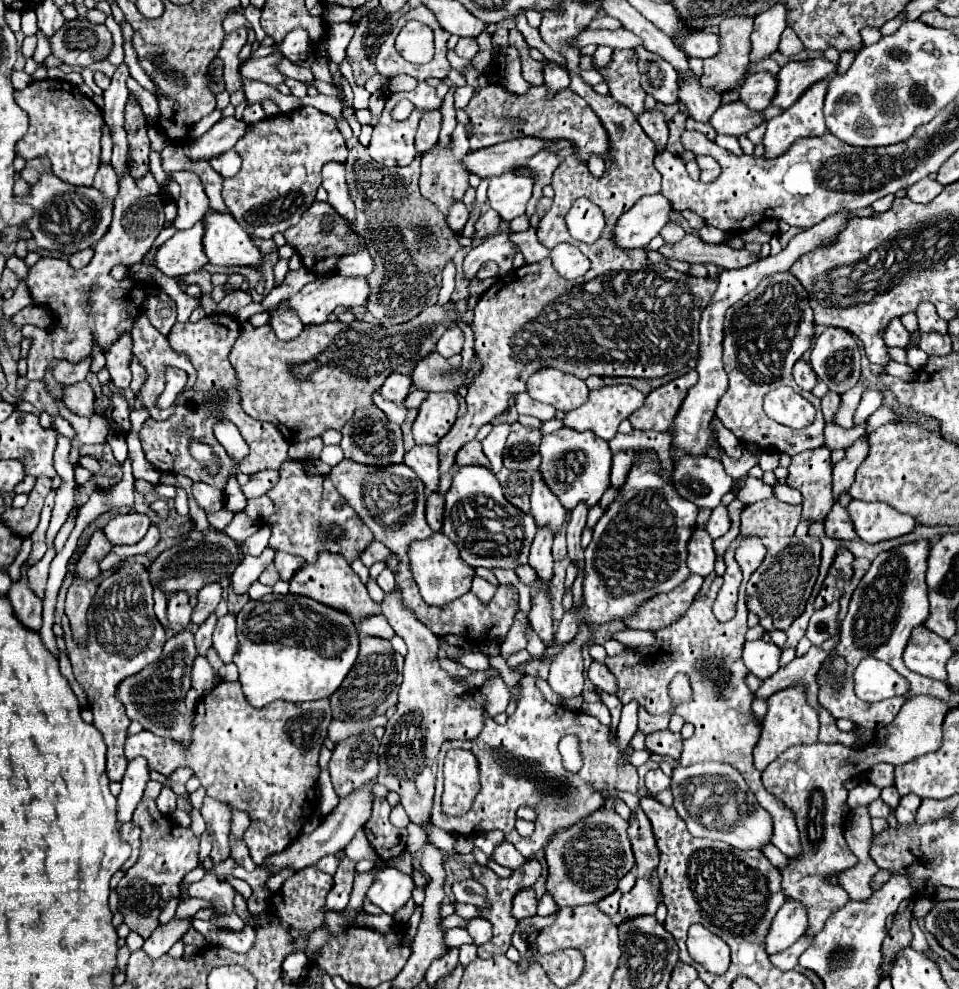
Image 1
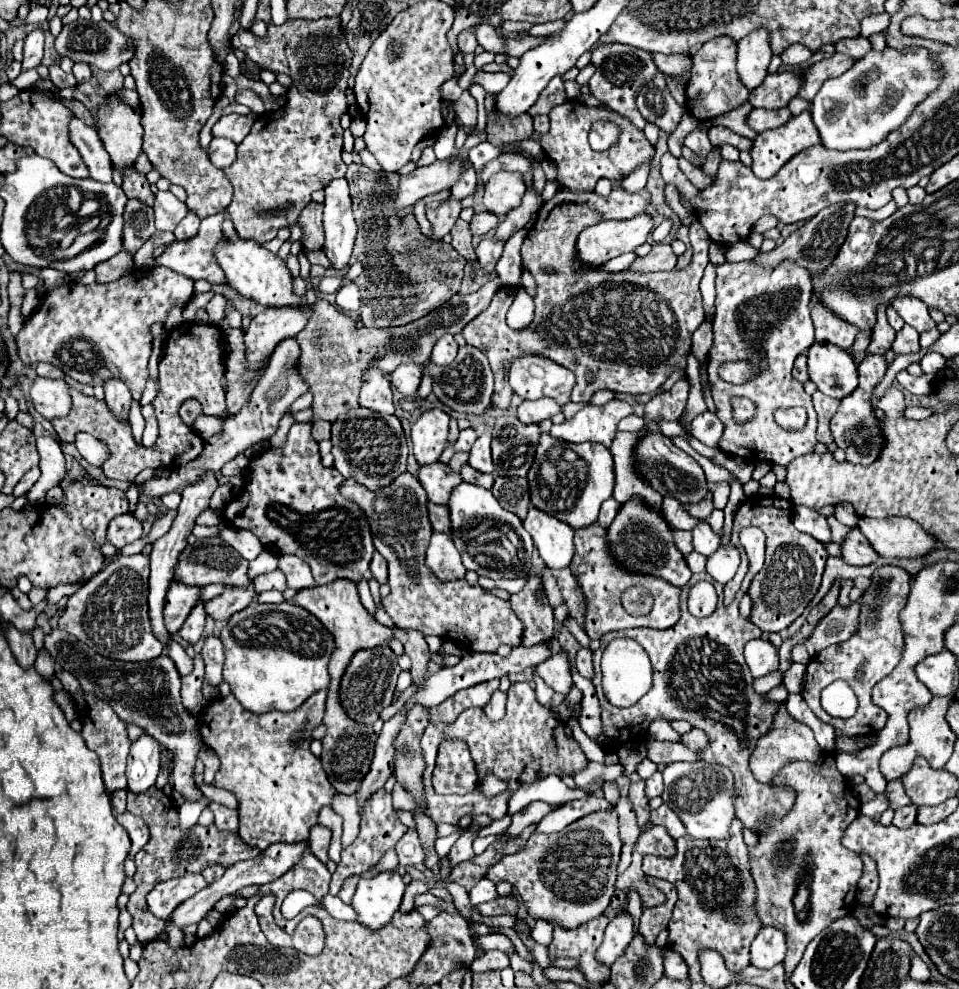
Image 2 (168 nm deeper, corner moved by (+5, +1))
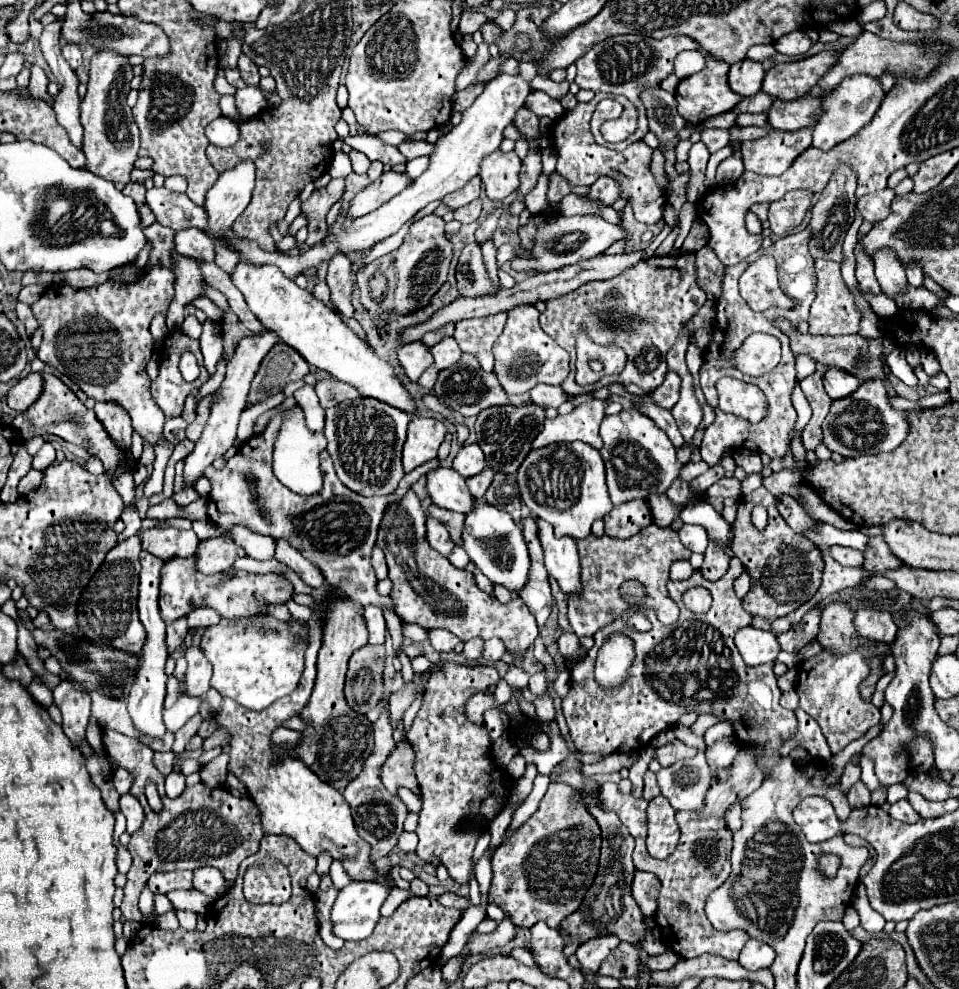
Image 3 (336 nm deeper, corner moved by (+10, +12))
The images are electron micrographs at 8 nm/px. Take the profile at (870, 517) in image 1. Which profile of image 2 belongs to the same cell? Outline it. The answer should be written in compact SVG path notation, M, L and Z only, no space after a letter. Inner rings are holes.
M907 517L859 519L859 529L881 557L921 559L937 549L937 541Z

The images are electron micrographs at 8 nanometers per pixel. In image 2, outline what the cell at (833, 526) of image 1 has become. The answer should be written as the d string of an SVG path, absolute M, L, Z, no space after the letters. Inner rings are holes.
M855 527L849 533L849 537L841 545L841 549L843 549L843 561L849 565L855 565L855 567L871 565L871 563L877 563L877 559L879 559L879 555L875 553L875 549L867 541L867 537L859 531L859 527Z

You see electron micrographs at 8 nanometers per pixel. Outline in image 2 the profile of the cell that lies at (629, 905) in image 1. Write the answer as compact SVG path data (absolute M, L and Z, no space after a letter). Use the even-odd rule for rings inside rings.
M623 911L615 915L605 929L603 943L595 951L599 963L603 963L605 967L611 967L615 959L623 955L631 939L633 939L633 917L627 911Z

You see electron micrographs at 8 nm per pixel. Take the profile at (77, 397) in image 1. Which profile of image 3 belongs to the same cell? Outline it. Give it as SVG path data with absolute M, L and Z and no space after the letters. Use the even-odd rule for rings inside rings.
M30 372L28 376L20 378L20 382L8 392L8 406L16 412L28 410L42 394L44 378L40 372Z

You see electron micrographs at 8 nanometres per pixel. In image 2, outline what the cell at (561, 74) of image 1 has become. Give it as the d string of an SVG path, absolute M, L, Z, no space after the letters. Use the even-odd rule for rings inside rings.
M557 77L557 79L553 79L553 81L545 87L545 91L539 95L537 103L529 109L529 115L535 117L535 115L549 113L553 107L565 103L565 99L567 99L567 97L565 97L565 85L563 85L561 77Z

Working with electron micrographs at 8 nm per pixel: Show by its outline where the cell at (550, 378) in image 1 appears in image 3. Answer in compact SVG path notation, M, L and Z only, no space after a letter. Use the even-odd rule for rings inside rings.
M520 304L518 308L508 310L504 332L494 344L494 372L508 394L524 394L540 382L560 386L568 376L568 354L540 328L538 316L540 312L532 304Z

